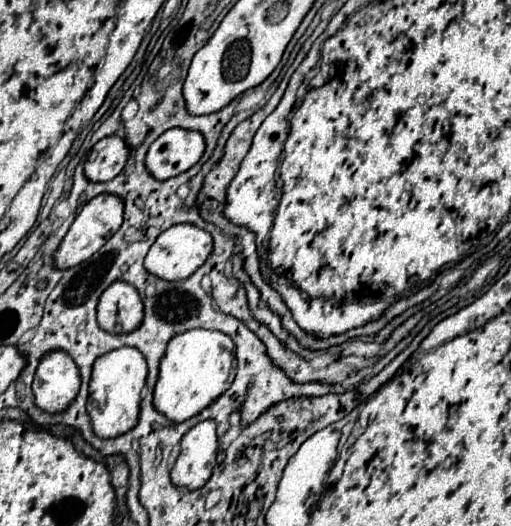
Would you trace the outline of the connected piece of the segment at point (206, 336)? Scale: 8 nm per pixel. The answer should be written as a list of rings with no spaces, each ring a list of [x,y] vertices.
[[[190,329],[168,341],[166,353],[160,361],[158,383],[154,387],[154,407],[170,421],[186,421],[216,401],[234,381],[236,355],[234,341],[208,329]]]

